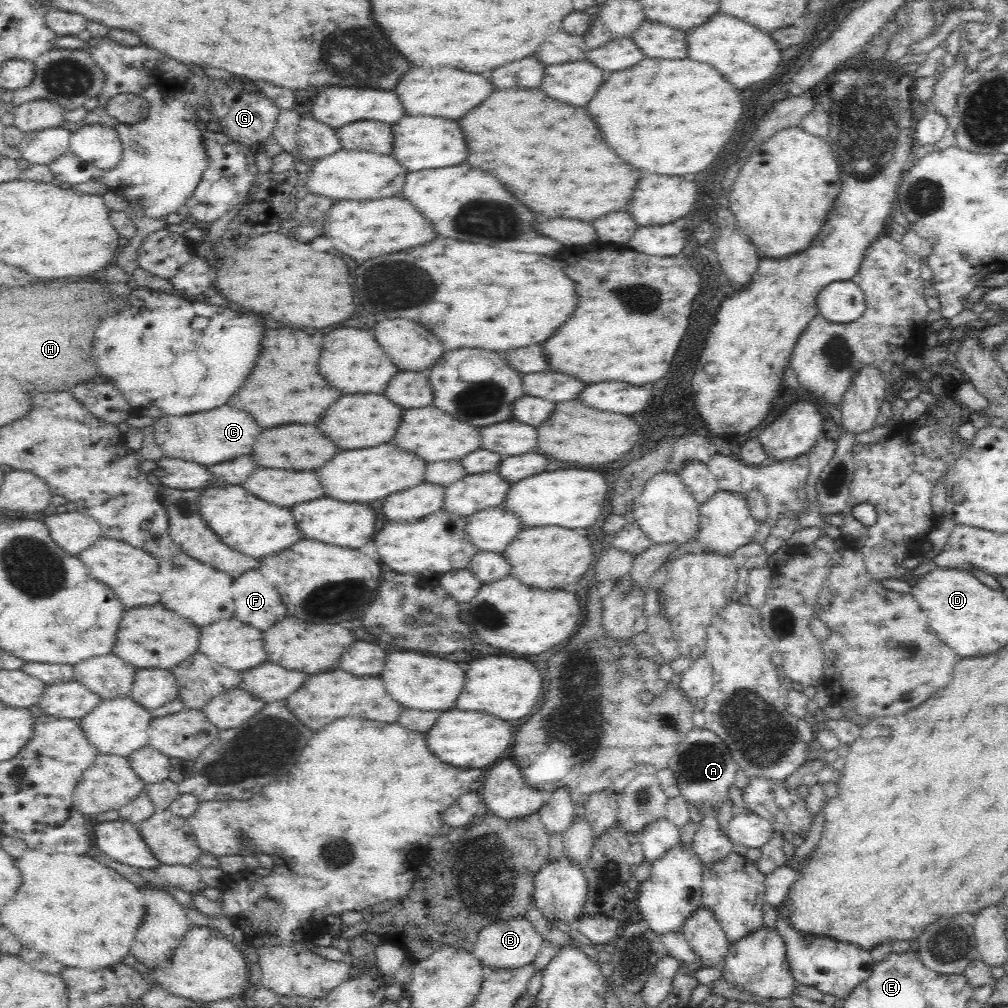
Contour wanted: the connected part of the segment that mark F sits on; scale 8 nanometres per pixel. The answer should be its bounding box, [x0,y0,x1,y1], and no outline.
[233,570,286,631]

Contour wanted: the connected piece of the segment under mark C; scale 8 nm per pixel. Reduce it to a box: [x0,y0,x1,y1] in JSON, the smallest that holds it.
[151,406,262,467]

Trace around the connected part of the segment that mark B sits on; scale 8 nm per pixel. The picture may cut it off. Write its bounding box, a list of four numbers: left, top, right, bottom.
[473,916,543,968]

